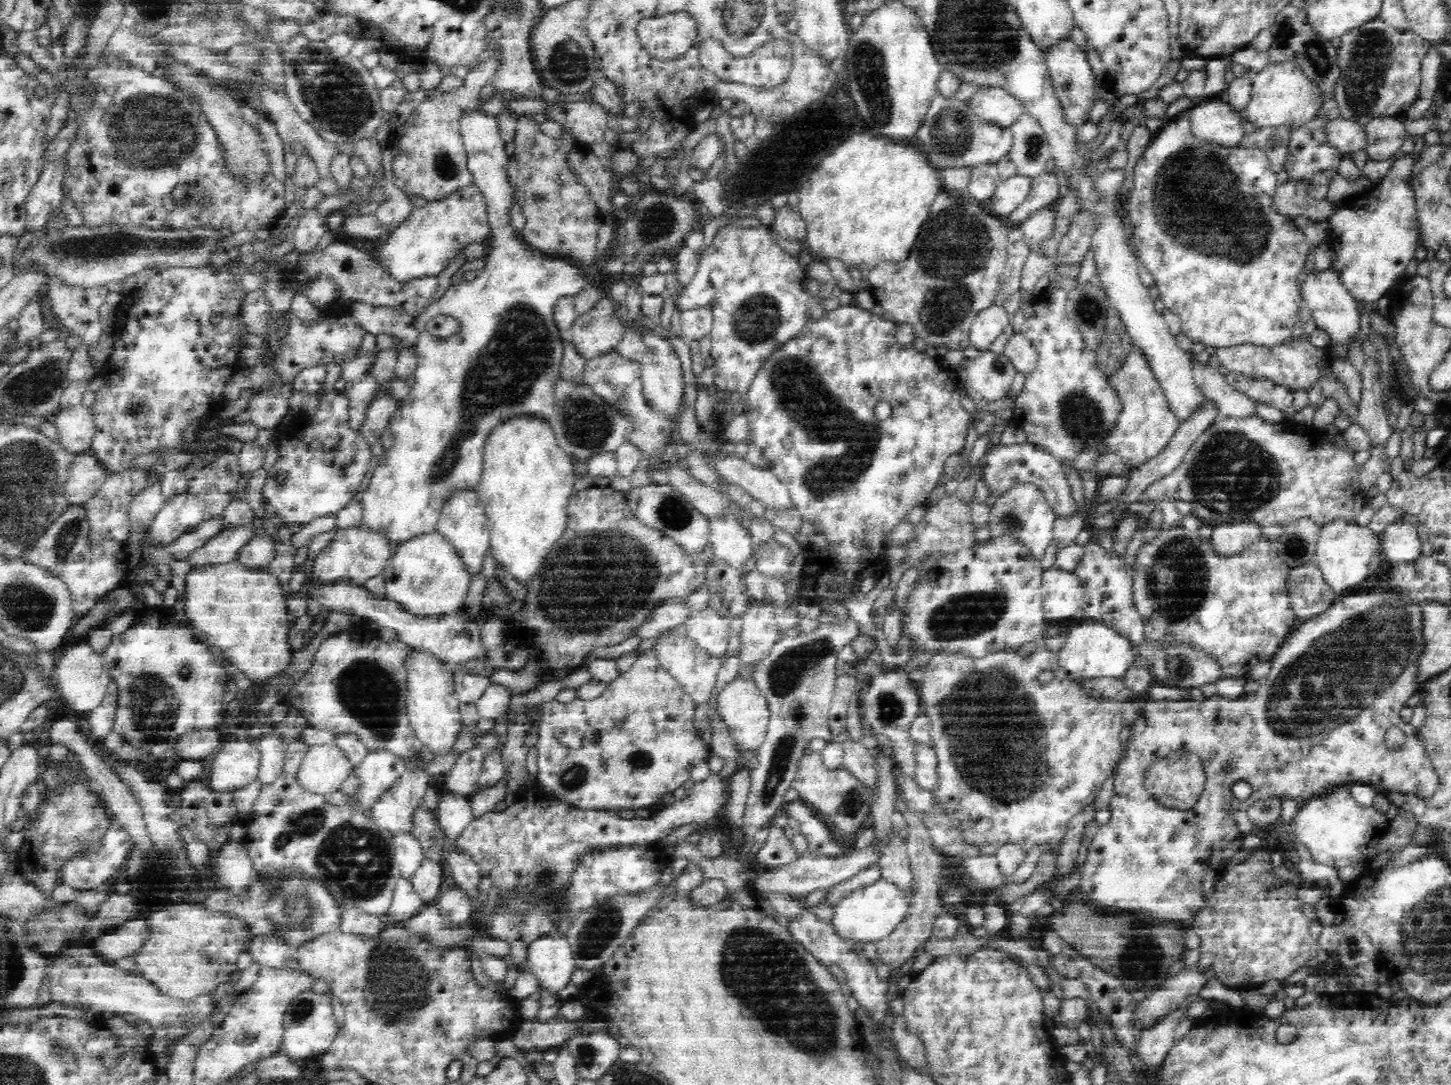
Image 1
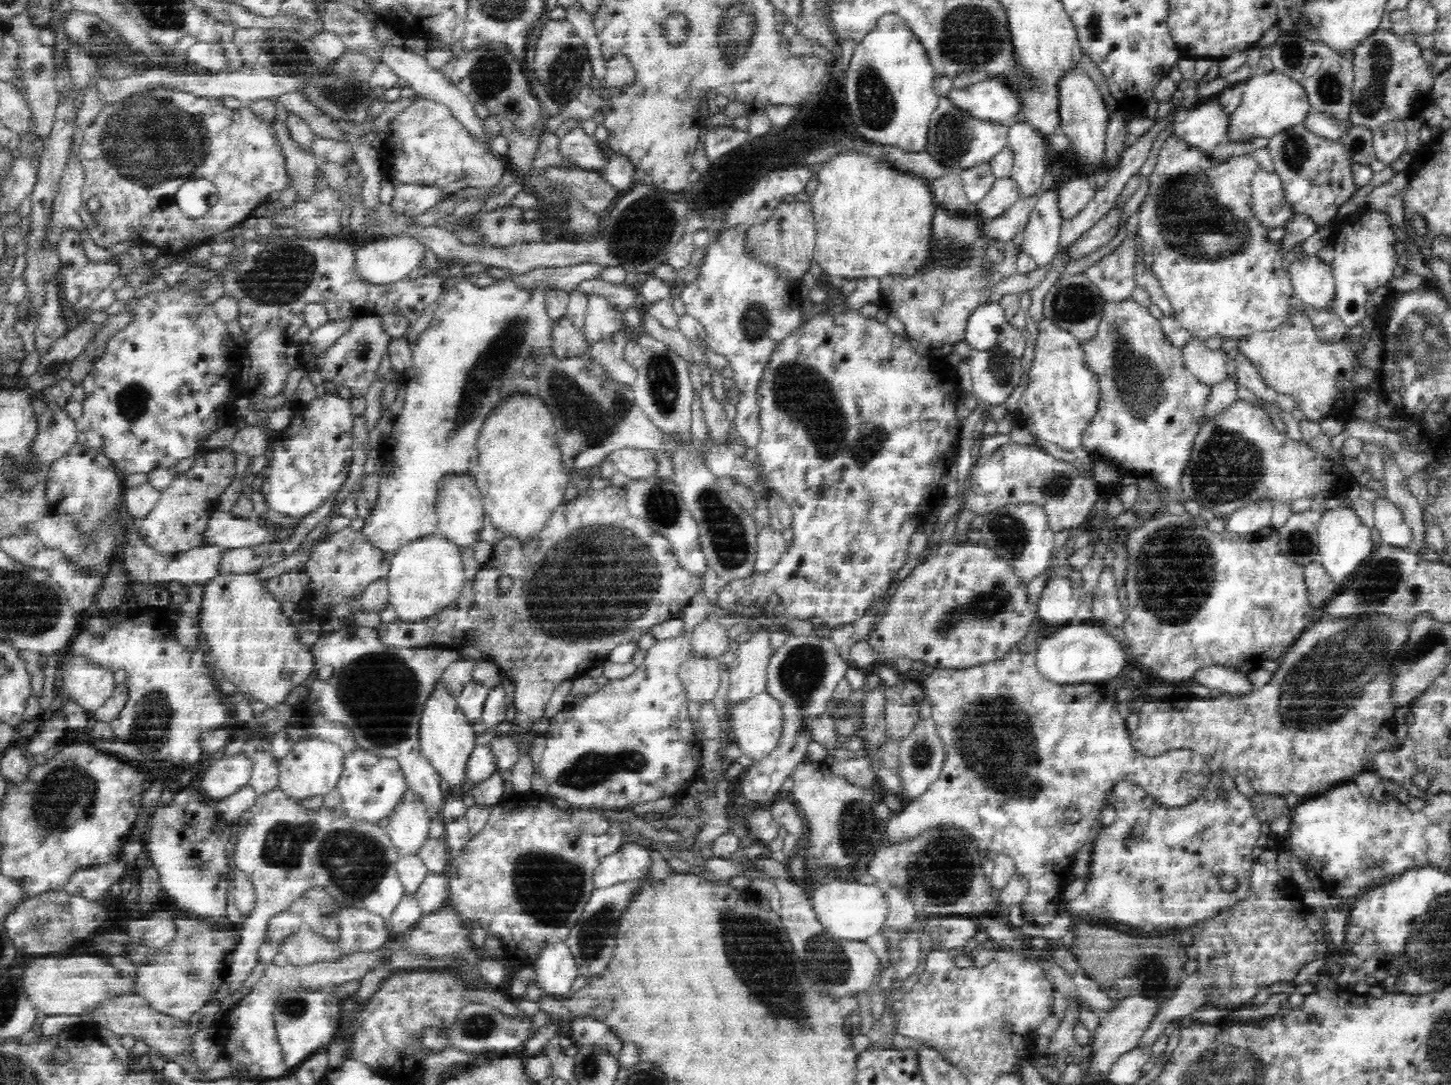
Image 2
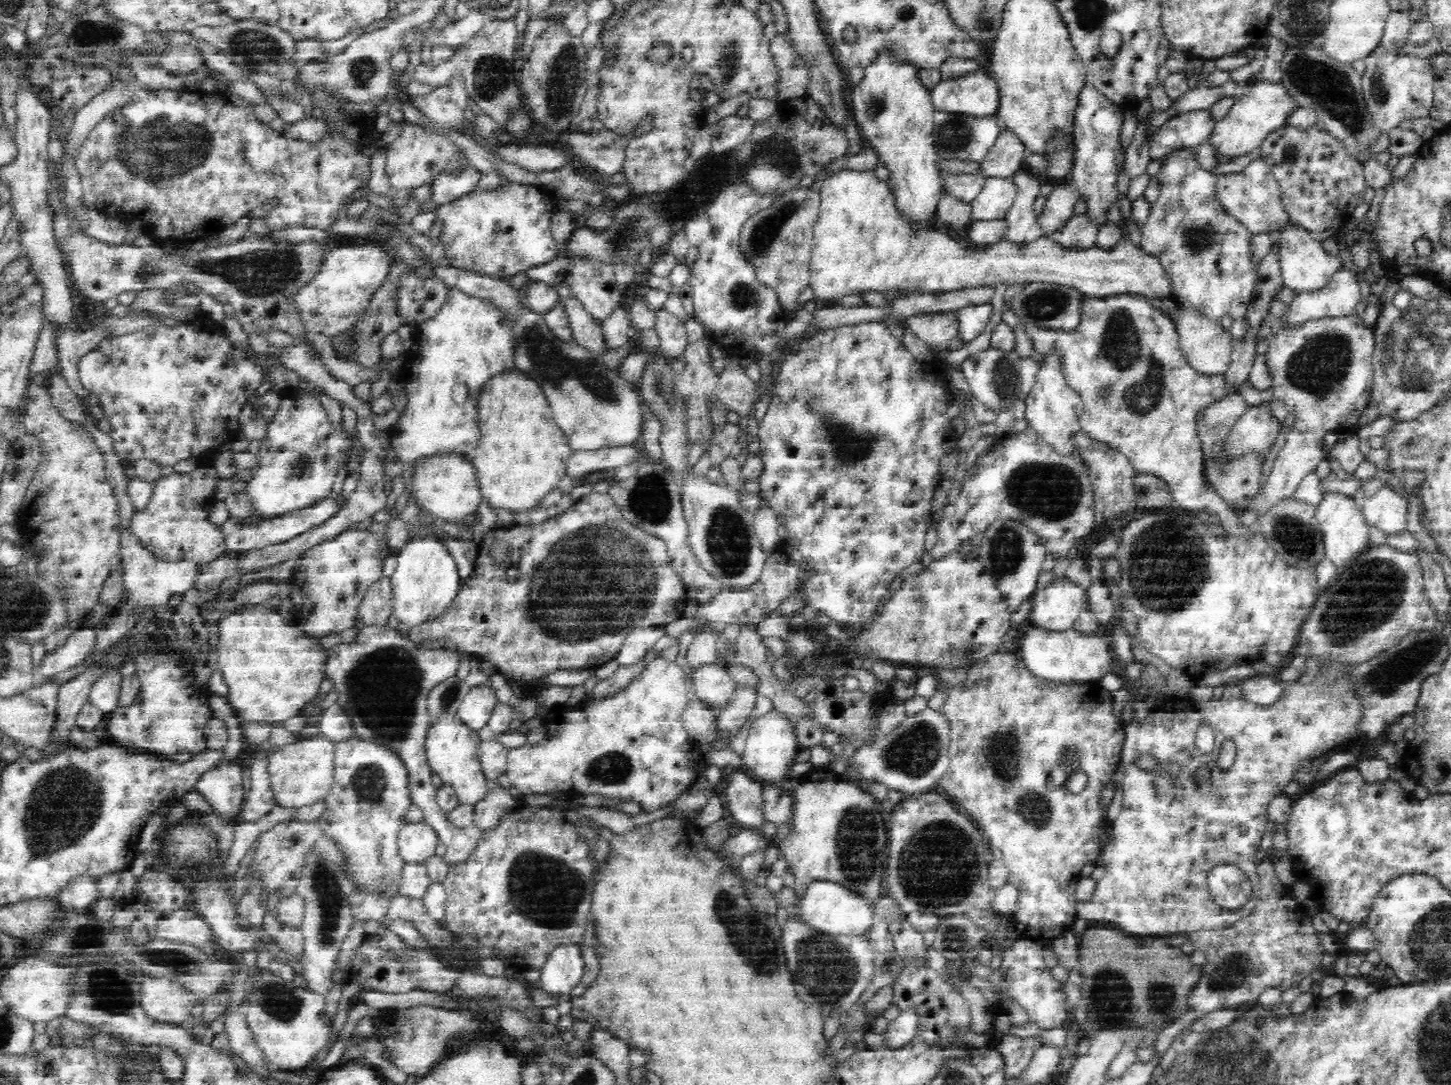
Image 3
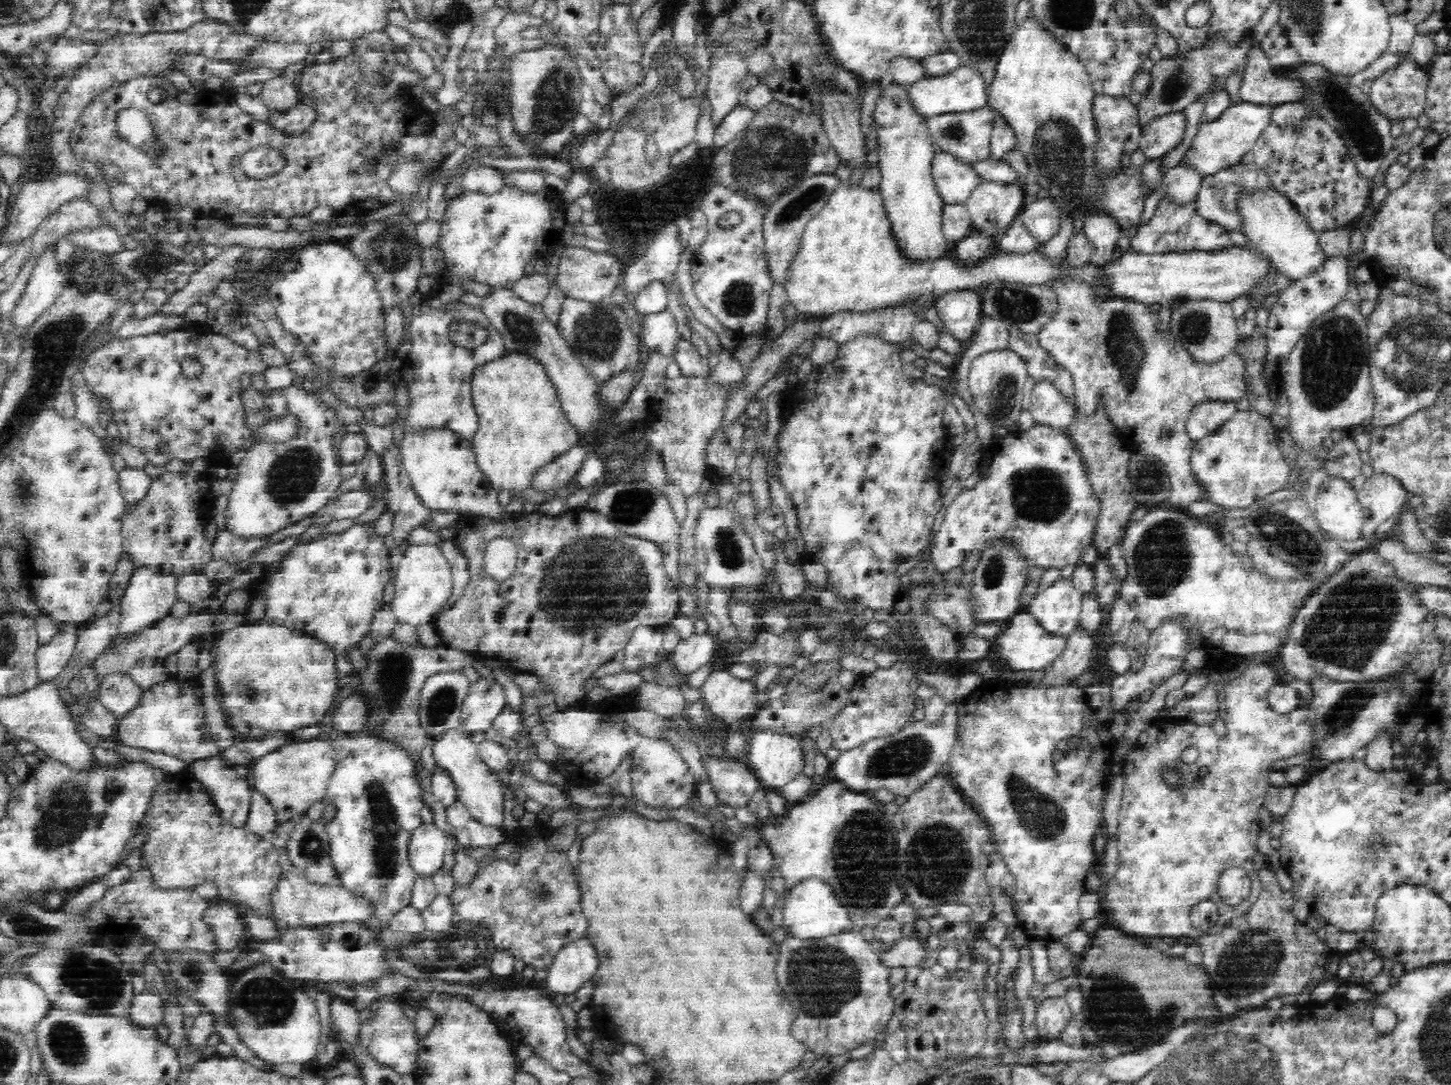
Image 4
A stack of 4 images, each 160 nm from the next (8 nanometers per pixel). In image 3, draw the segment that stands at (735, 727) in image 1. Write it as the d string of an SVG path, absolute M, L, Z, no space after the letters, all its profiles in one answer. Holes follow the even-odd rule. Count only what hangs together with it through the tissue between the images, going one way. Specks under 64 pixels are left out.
M773 709L756 716L752 722L745 725L748 726L748 736L746 736L745 748L741 754L744 768L754 770L757 775L768 779L770 783L781 784L787 780L792 758L800 748L793 725L787 717Z

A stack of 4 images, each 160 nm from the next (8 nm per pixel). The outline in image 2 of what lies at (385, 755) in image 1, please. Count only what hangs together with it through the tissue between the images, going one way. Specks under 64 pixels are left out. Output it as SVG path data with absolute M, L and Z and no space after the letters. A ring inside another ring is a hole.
M364 749L345 757L343 775L339 781L338 789L346 812L375 822L386 817L407 788L406 777L394 757L382 757Z

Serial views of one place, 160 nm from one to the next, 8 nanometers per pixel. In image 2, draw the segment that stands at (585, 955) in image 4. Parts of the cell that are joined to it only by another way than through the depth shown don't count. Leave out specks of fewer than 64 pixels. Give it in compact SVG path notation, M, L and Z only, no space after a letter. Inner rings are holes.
M565 940L548 942L530 964L534 968L535 981L544 992L564 997L579 975L572 951Z

